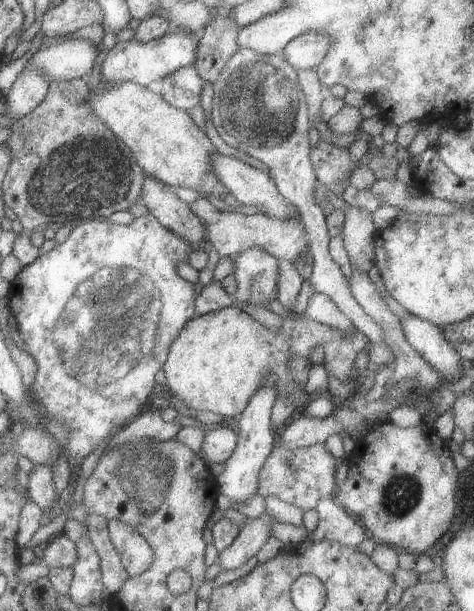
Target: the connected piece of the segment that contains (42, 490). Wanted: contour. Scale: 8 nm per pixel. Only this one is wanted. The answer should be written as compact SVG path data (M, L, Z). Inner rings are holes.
M32 464L32 470L28 474L28 482L26 485L30 501L34 502L34 504L36 504L41 509L41 512L43 512L42 515L46 518L46 520L48 519L44 514L44 508L49 507L51 502L53 502L53 500L56 500L51 476L53 476L53 473L51 472L49 465Z

